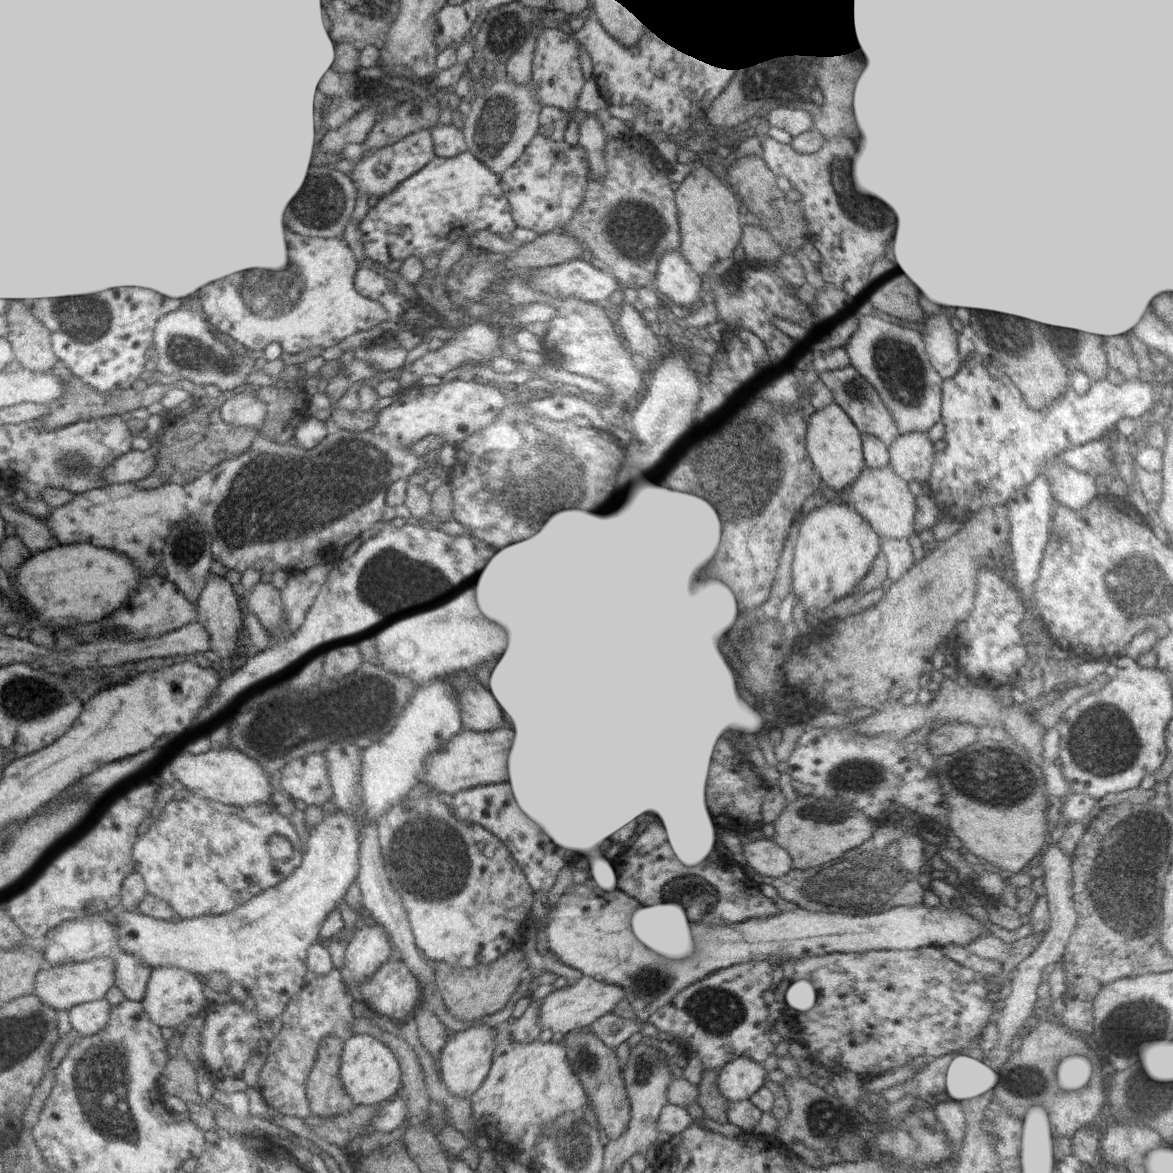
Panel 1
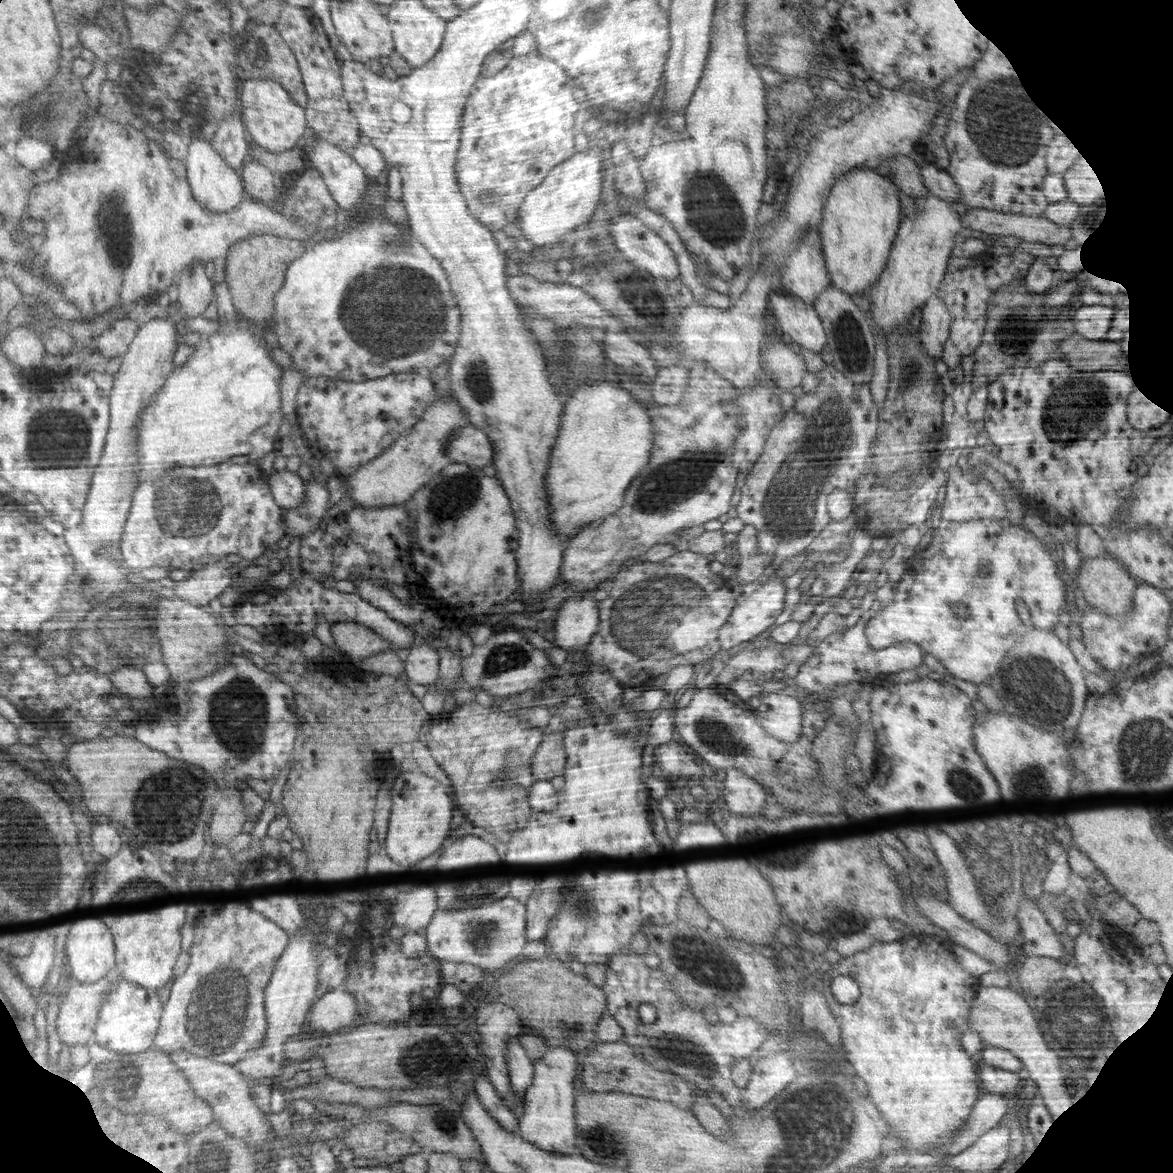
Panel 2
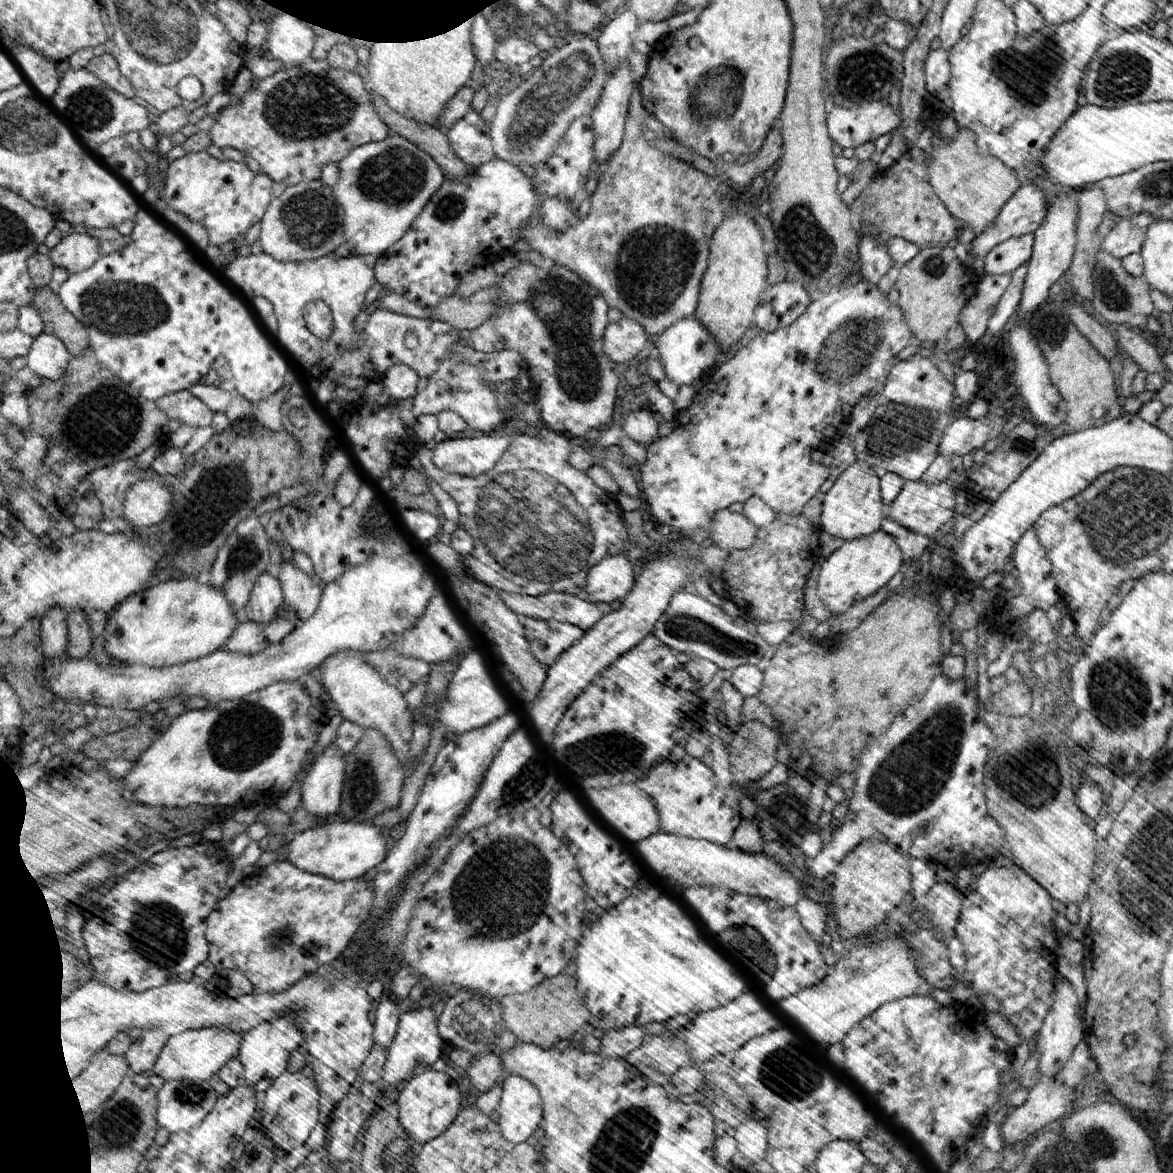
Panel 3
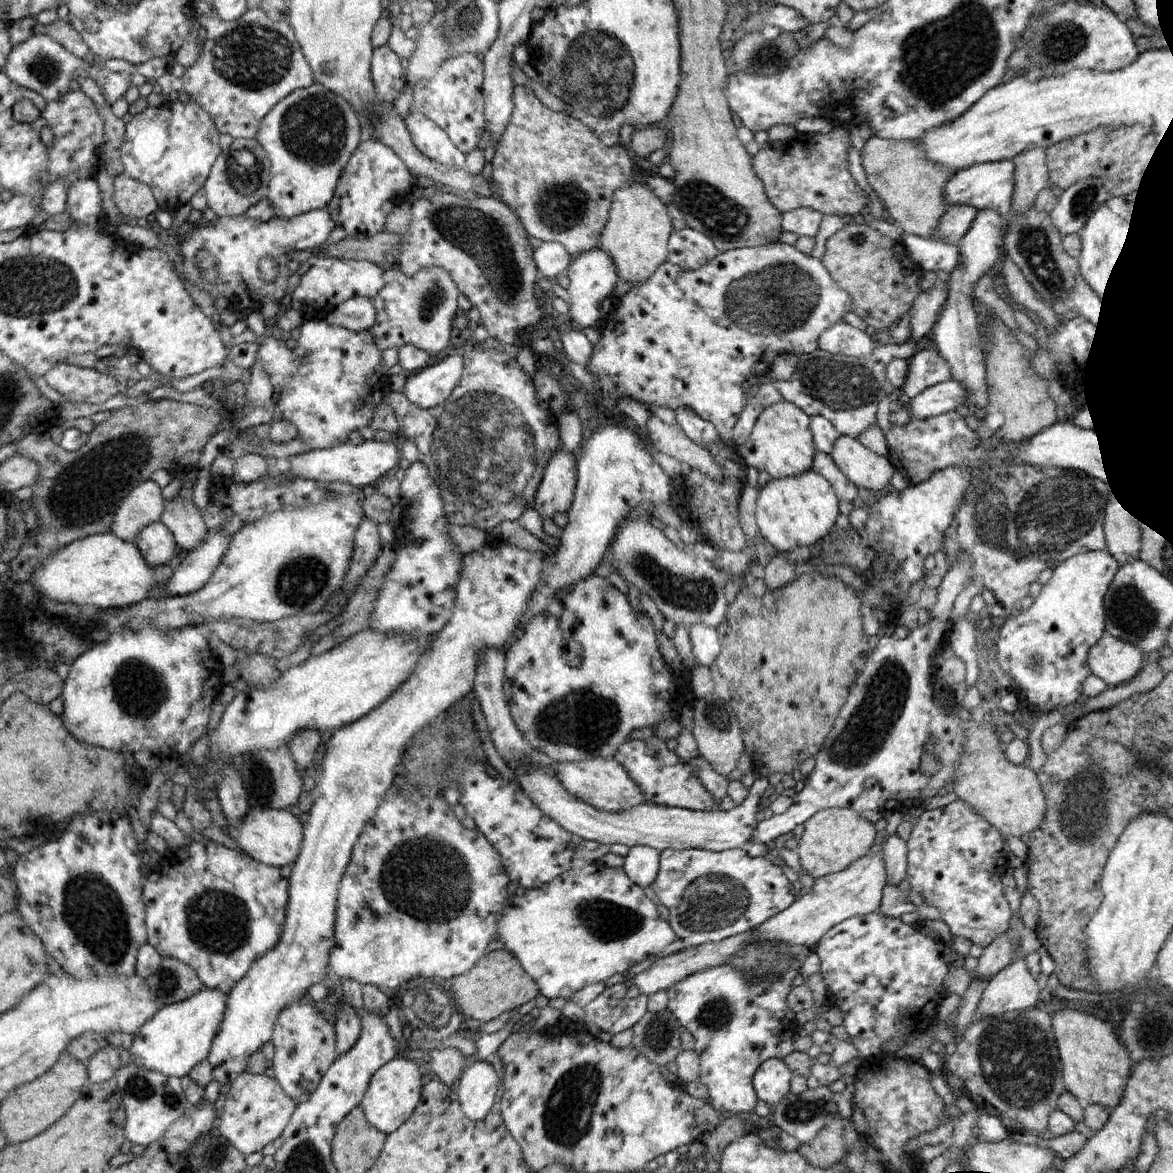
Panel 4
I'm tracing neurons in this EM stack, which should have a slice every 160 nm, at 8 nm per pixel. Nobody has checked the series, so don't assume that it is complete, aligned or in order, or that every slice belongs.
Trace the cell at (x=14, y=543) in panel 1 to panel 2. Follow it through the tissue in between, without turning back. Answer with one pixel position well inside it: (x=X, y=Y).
(x=905, y=180)

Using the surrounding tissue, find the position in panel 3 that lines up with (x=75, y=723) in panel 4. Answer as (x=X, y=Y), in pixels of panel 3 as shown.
(x=158, y=778)

